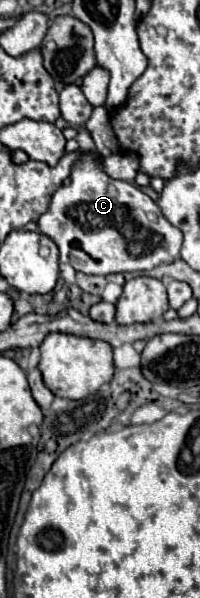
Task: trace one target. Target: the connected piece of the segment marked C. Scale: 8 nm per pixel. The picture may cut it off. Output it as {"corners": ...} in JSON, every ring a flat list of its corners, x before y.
{"corners":[[94,148,80,150,80,160,72,164,70,172,70,184,64,188,58,188,50,200,50,206,44,214,38,218,38,232,52,238,60,250,60,262,66,264,78,264,74,266,76,272,94,274,94,276,106,276,116,272,142,272,152,270,154,266,162,262,172,262,180,254,182,234,176,230,164,216,156,202,152,202,138,186,124,182,124,180,112,180,104,168,98,152]]}

